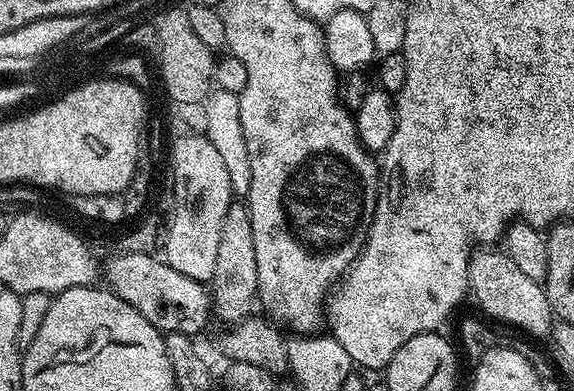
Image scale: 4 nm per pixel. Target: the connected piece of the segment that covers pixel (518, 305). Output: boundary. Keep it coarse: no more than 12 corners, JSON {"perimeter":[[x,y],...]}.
{"perimeter":[[478,249],[466,271],[481,314],[551,334],[545,286],[502,249]]}

